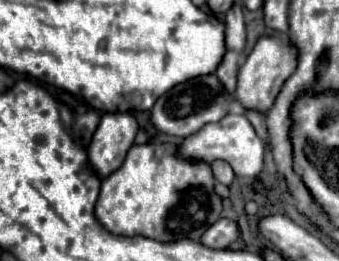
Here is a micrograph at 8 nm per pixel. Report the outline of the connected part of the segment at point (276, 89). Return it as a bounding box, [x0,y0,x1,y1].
[236,37,298,111]

